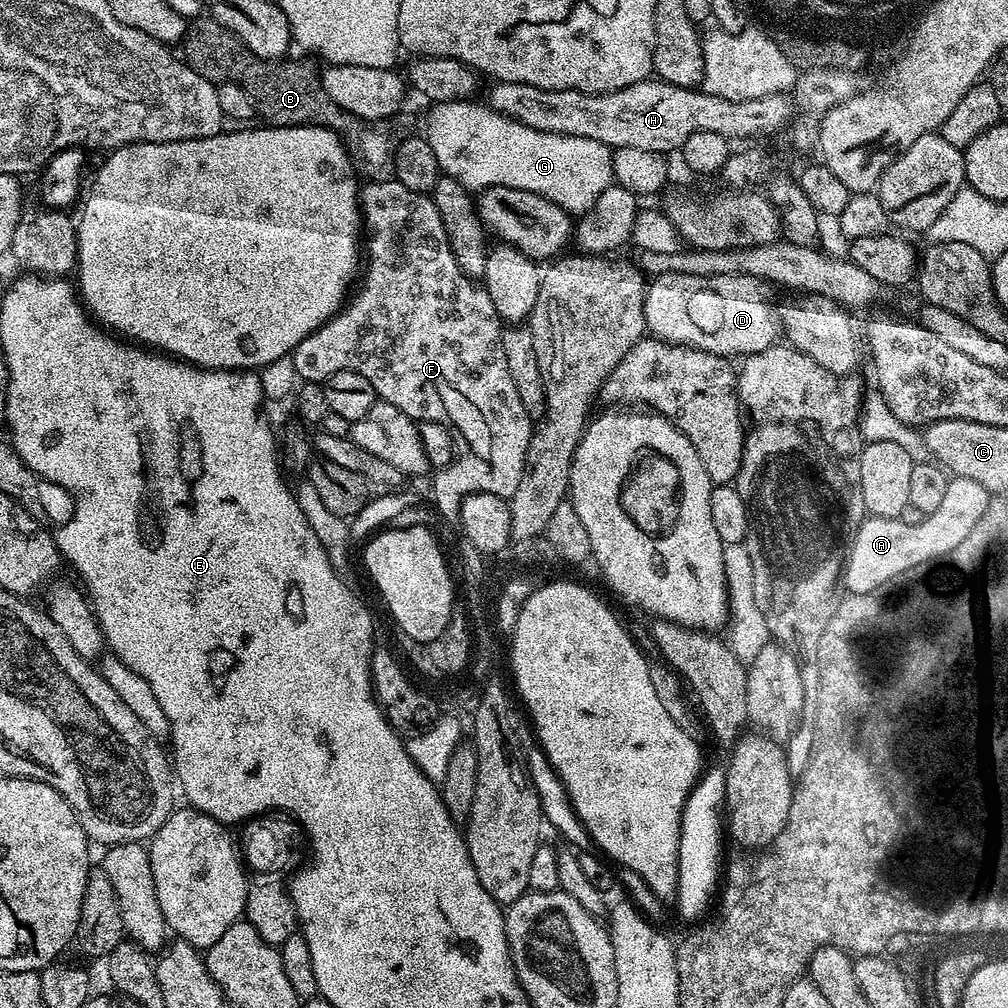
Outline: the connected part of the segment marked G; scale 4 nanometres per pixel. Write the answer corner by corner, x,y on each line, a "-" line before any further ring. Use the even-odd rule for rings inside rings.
446,100
433,103
429,107
432,109
428,112
426,139
434,150
437,165
443,175
453,176
465,188
483,190
491,188
493,184
501,184
507,188
517,188
544,196
569,214
583,214
614,182
611,147
605,147
588,137
536,130
520,120
512,120
509,116
503,116
501,112
492,111
483,103
480,103
481,105
476,103
466,100

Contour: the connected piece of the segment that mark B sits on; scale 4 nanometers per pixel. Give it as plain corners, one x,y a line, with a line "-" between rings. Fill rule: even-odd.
201,14
191,21
182,42
183,48
183,59
194,71
202,74
202,78
215,81
216,64
220,64
219,79
243,85
252,95
257,113
261,117
264,115
271,127
296,128
299,124
311,124
332,129
343,139
357,173
361,177
368,176
364,178
369,181
393,179
395,154
402,142
406,142
417,131
416,120
407,110
395,116
387,116
385,120
359,120
324,93
321,77
308,76
306,65
299,64
293,58
264,60
256,56
211,14

